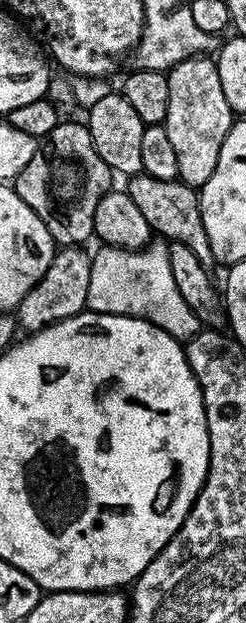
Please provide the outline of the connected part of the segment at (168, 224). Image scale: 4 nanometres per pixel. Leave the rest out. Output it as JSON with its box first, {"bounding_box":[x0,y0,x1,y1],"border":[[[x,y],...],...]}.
{"bounding_box":[126,173,215,265],"border":[[[142,173],[130,176],[126,183],[127,195],[133,197],[137,209],[141,209],[156,236],[193,249],[193,253],[197,253],[197,261],[208,265],[215,263],[213,249],[209,249],[209,237],[205,237],[205,224],[201,221],[199,192],[196,188],[179,179],[158,179]]]}

